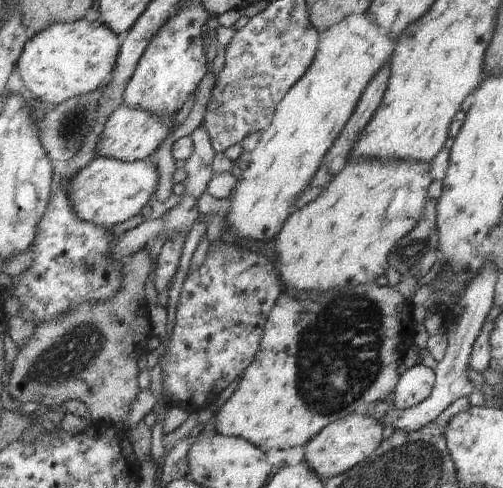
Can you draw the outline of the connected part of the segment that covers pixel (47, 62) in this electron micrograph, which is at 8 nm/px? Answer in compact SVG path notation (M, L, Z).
M85 18L70 23L59 23L48 26L27 40L16 63L24 93L36 104L59 104L74 96L84 95L106 84L111 79L117 57L119 56L118 36L102 22L93 23Z

